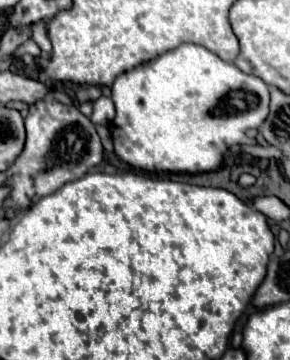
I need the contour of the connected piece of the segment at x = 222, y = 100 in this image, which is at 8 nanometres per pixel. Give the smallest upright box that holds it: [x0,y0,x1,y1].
[112,43,270,173]

